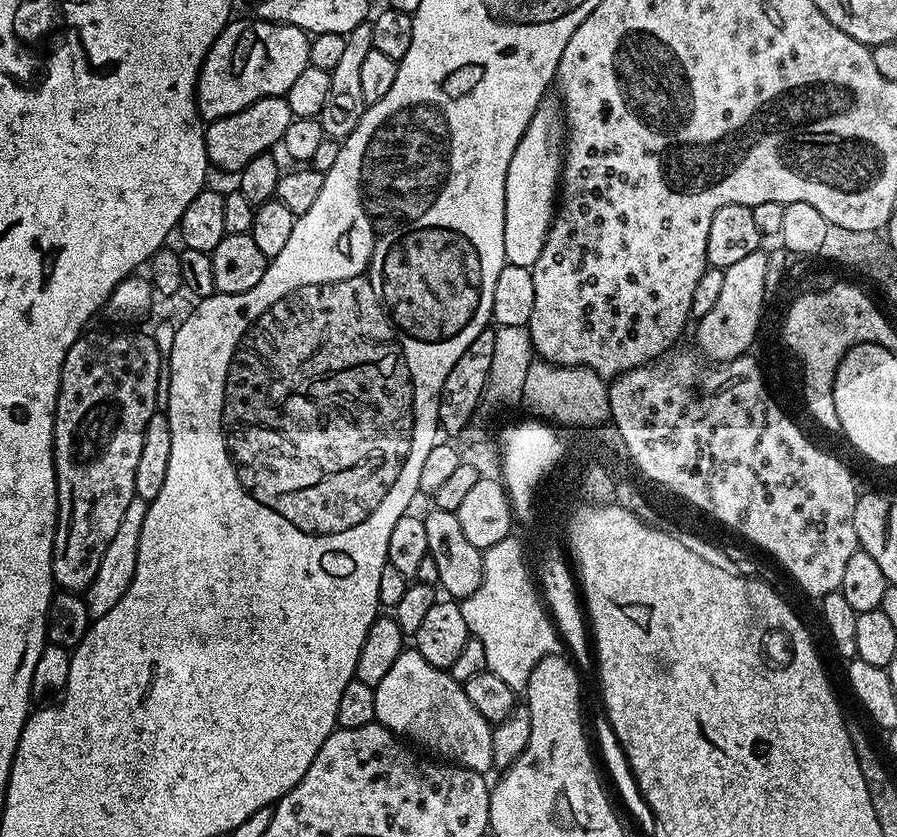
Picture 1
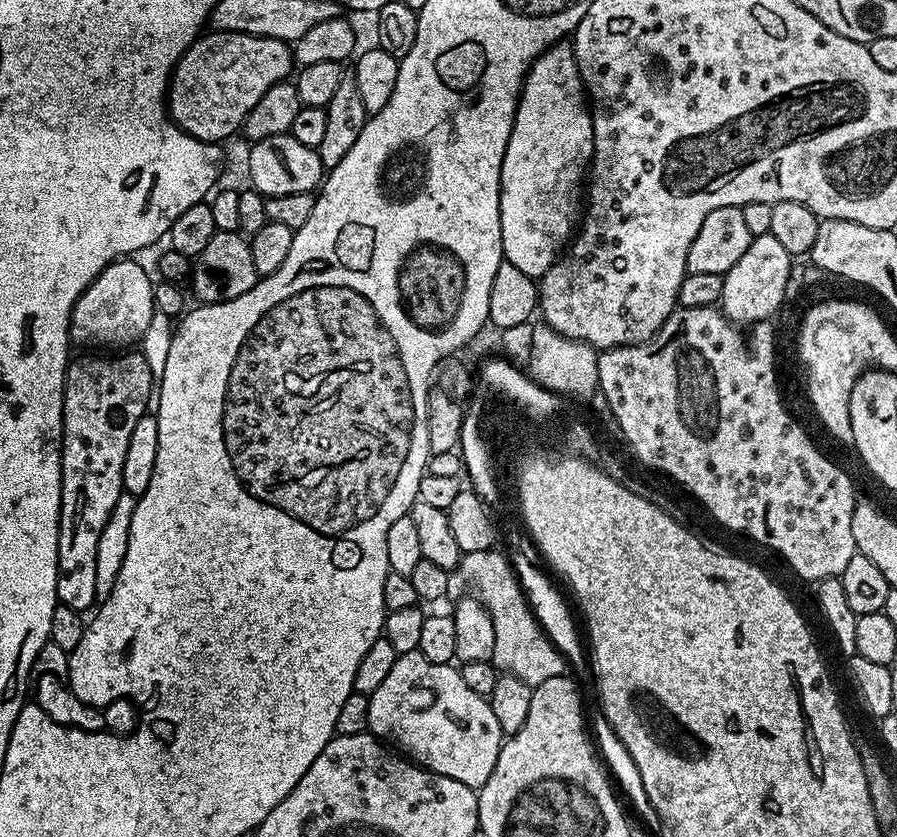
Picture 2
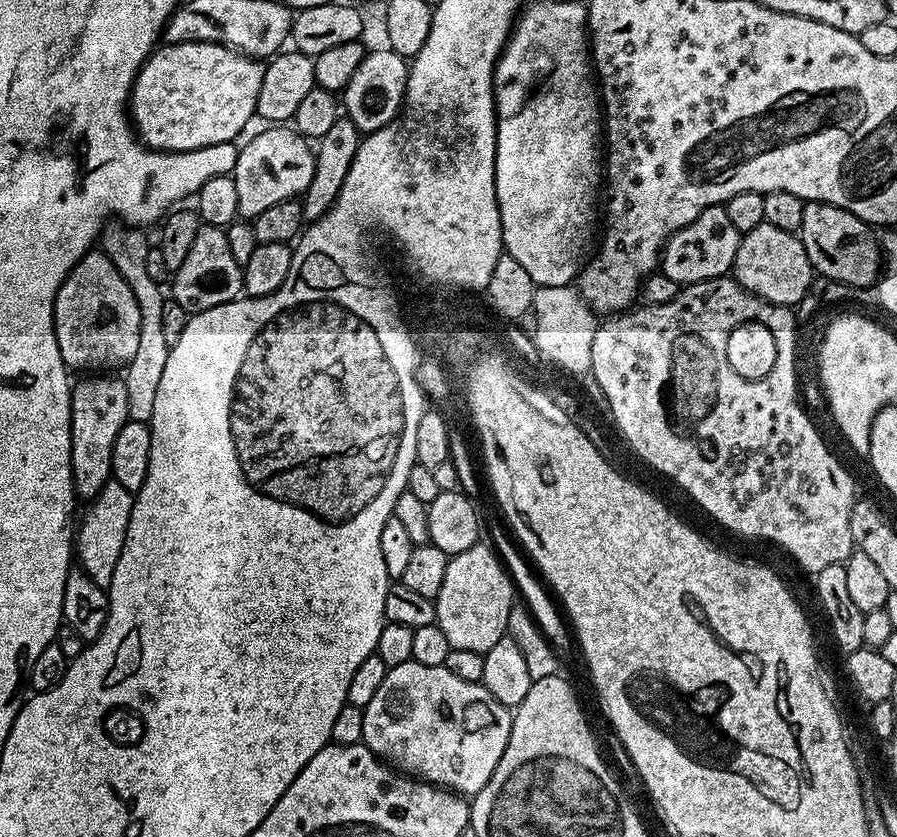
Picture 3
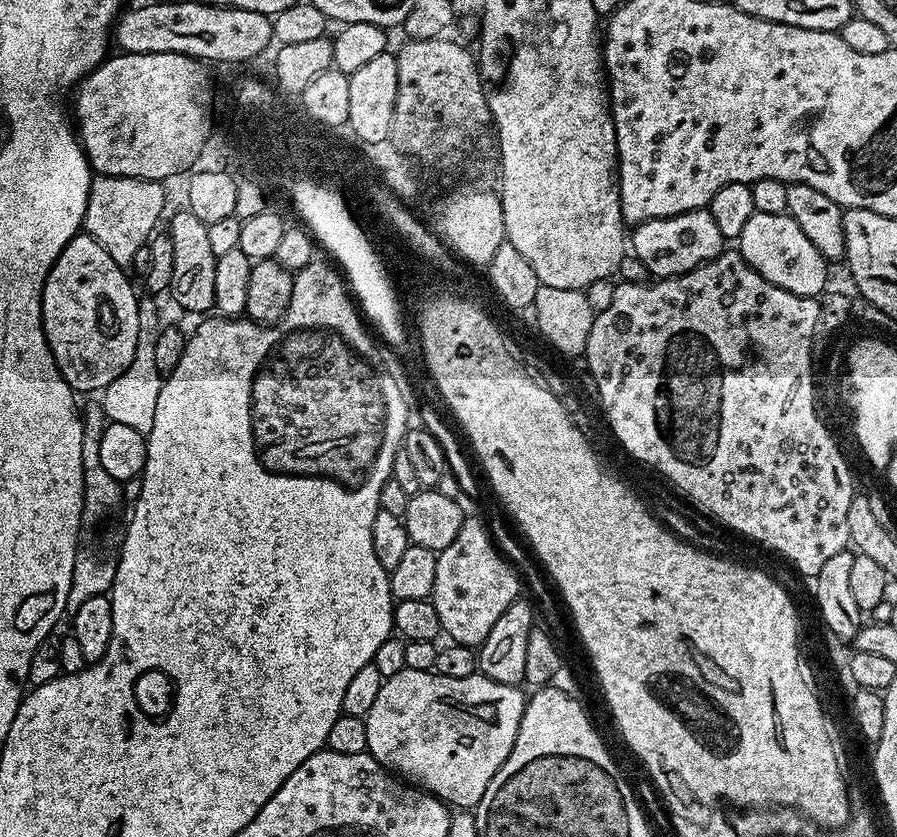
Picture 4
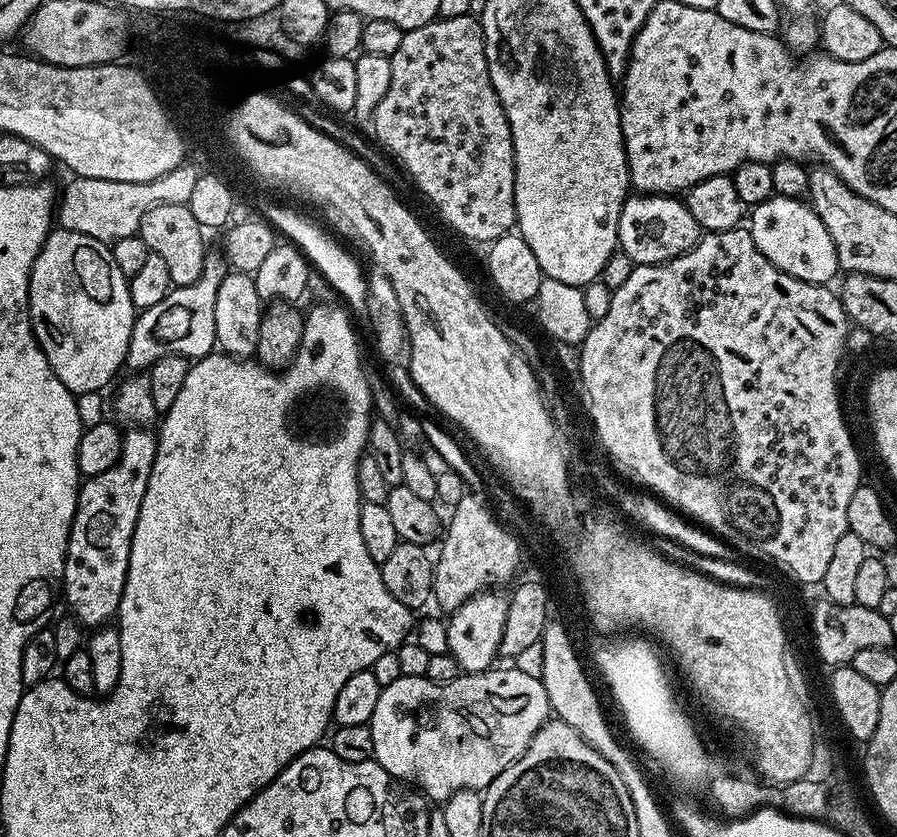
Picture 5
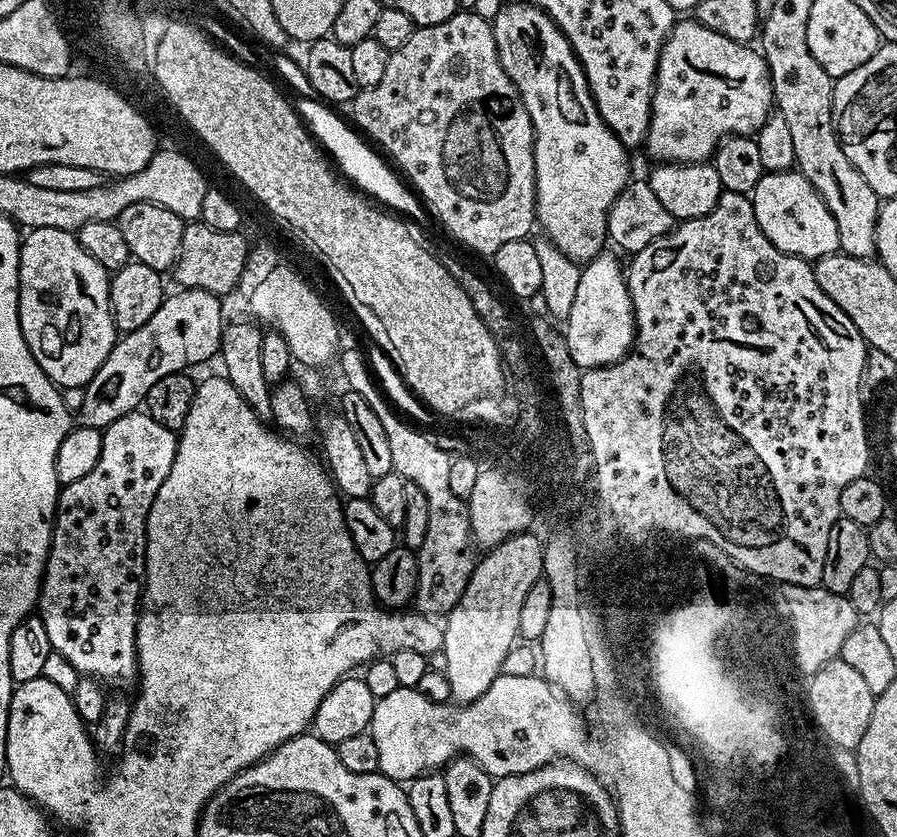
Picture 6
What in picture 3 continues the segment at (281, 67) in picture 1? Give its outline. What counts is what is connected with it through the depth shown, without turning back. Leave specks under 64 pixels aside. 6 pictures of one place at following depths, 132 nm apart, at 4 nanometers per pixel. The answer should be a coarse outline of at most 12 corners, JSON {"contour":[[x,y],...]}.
{"contour":[[165,43],[132,84],[155,152],[235,141],[264,64],[225,44]]}

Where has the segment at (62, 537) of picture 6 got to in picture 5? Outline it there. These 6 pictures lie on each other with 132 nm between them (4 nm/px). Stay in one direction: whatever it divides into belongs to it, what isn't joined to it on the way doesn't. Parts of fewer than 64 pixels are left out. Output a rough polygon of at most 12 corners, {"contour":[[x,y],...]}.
{"contour":[[157,433],[122,435],[81,483],[62,600],[77,624],[120,611]]}

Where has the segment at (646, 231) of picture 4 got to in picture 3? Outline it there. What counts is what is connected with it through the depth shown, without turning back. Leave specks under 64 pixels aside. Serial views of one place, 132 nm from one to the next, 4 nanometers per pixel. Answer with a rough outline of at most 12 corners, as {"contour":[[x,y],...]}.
{"contour":[[725,205],[665,240],[676,286],[729,275],[741,235]]}

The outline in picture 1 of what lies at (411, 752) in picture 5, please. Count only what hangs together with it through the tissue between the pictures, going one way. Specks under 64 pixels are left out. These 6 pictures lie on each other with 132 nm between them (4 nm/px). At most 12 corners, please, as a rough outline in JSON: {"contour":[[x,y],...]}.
{"contour":[[398,654],[375,723],[484,774],[493,725],[451,671]]}

